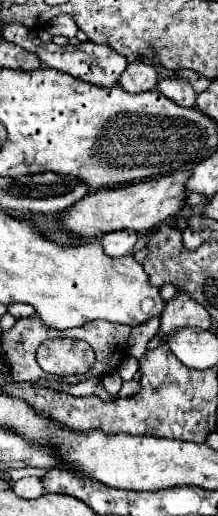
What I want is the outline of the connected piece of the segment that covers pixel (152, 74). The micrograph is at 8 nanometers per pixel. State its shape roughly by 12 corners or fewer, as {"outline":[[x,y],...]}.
{"outline":[[143,61],[129,63],[119,85],[129,93],[157,87],[157,71]]}

